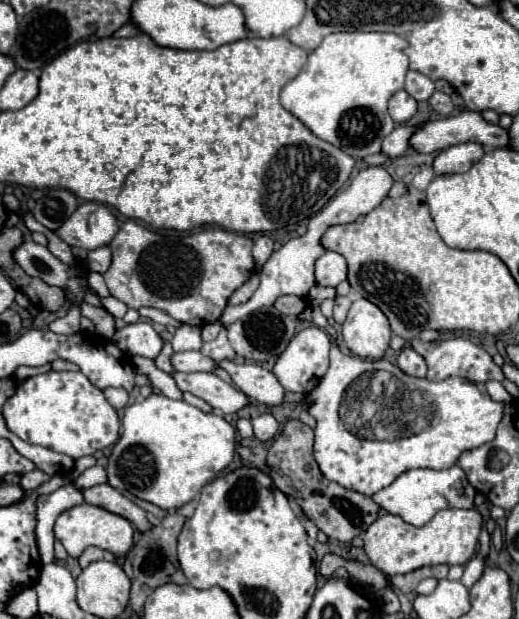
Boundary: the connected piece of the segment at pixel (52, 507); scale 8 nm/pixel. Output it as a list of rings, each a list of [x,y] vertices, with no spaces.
[[[75,485],[59,487],[57,491],[43,495],[43,497],[39,497],[39,501],[35,501],[35,519],[37,519],[35,537],[37,537],[39,555],[41,555],[43,565],[53,563],[53,541],[55,541],[53,523],[55,523],[55,519],[63,511],[67,511],[75,505],[81,505],[83,501],[85,501],[83,493]]]

